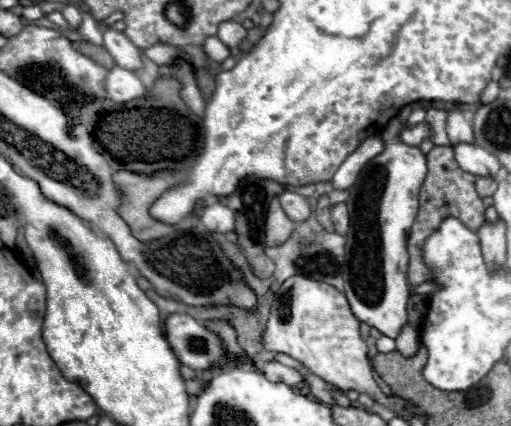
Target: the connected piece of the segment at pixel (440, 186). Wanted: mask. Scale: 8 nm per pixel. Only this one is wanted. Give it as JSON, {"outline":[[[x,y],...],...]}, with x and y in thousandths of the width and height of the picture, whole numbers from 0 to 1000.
{"outline":[[[849,343],[838,357],[834,380],[838,380],[838,408],[822,441],[822,493],[798,554],[798,596],[802,596],[798,657],[806,667],[826,667],[830,657],[841,653],[841,638],[834,638],[834,624],[826,620],[826,606],[822,606],[822,577],[826,577],[826,563],[834,563],[834,554],[841,554],[849,535],[857,535],[857,516],[865,516],[865,507],[896,507],[916,535],[928,535],[928,540],[935,540],[943,531],[943,516],[951,516],[943,465],[932,455],[932,441],[928,441],[932,413],[920,404],[908,404],[904,394],[896,394],[896,385],[888,385],[888,357],[881,343]]]}

